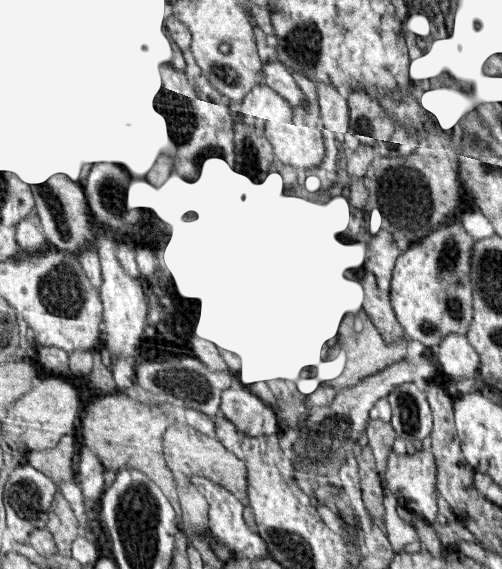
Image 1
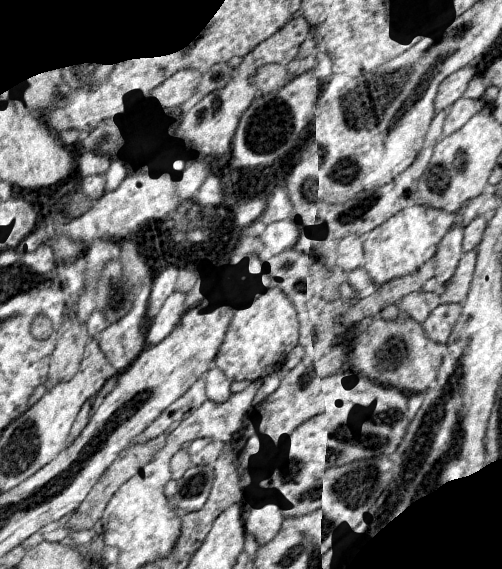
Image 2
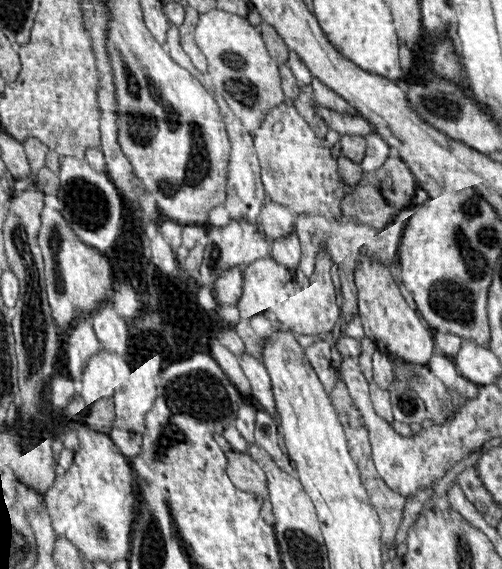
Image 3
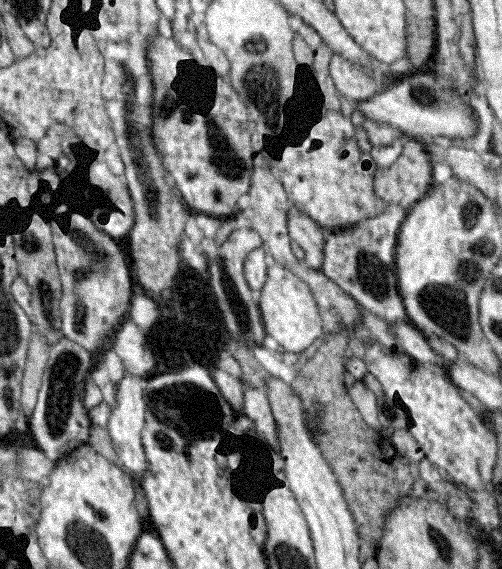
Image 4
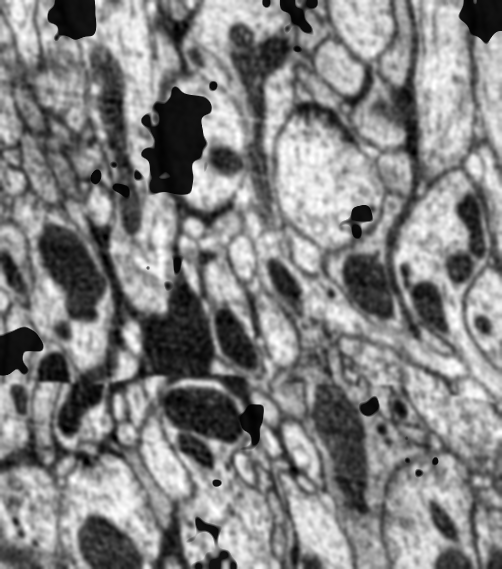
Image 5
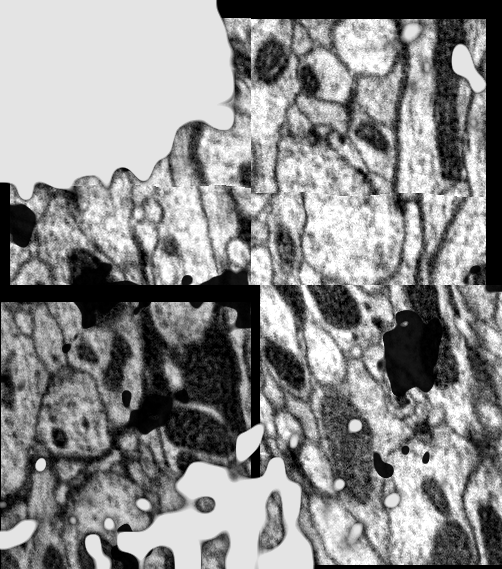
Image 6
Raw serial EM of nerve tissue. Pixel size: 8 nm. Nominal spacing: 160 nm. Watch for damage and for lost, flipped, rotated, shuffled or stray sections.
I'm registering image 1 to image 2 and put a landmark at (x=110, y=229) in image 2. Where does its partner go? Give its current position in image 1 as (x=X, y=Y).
(x=139, y=384)

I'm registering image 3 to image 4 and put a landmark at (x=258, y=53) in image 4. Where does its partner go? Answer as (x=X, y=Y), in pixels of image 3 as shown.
(x=244, y=62)

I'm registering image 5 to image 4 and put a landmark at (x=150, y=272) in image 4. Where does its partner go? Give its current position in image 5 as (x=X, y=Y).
(x=133, y=271)

